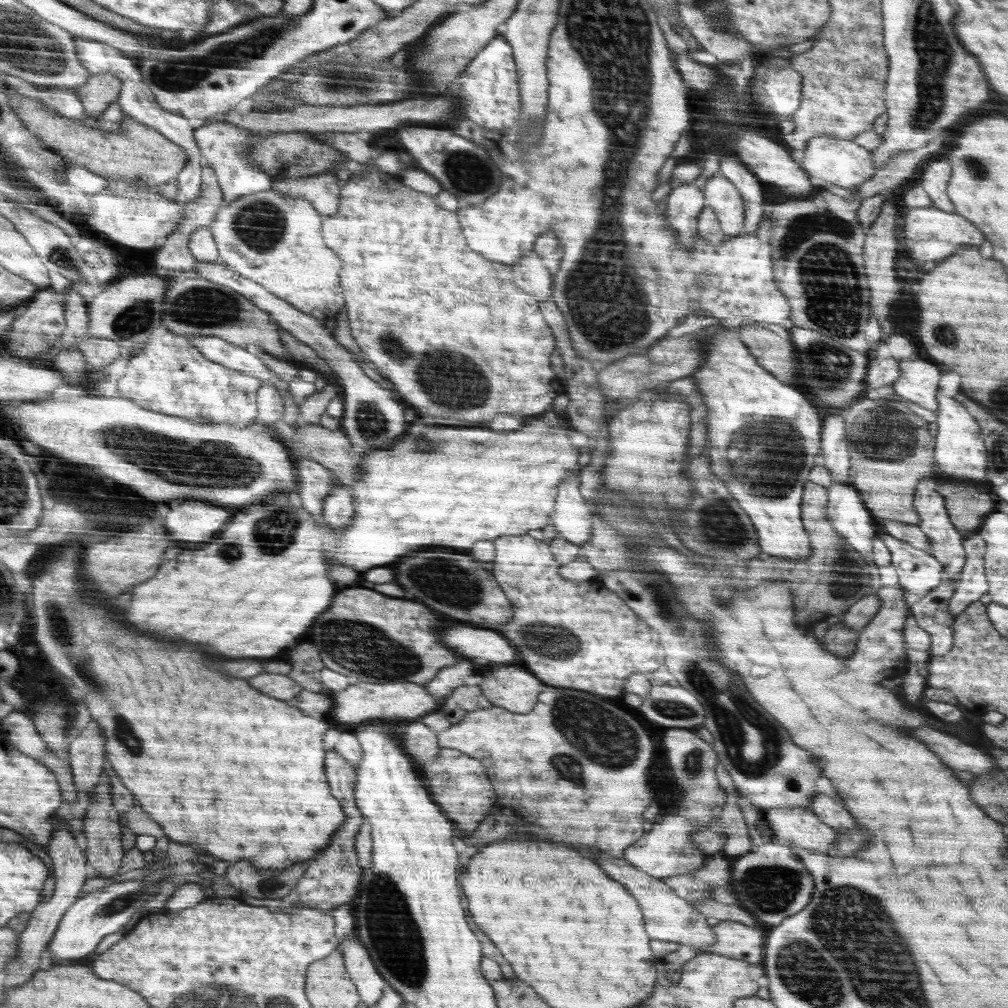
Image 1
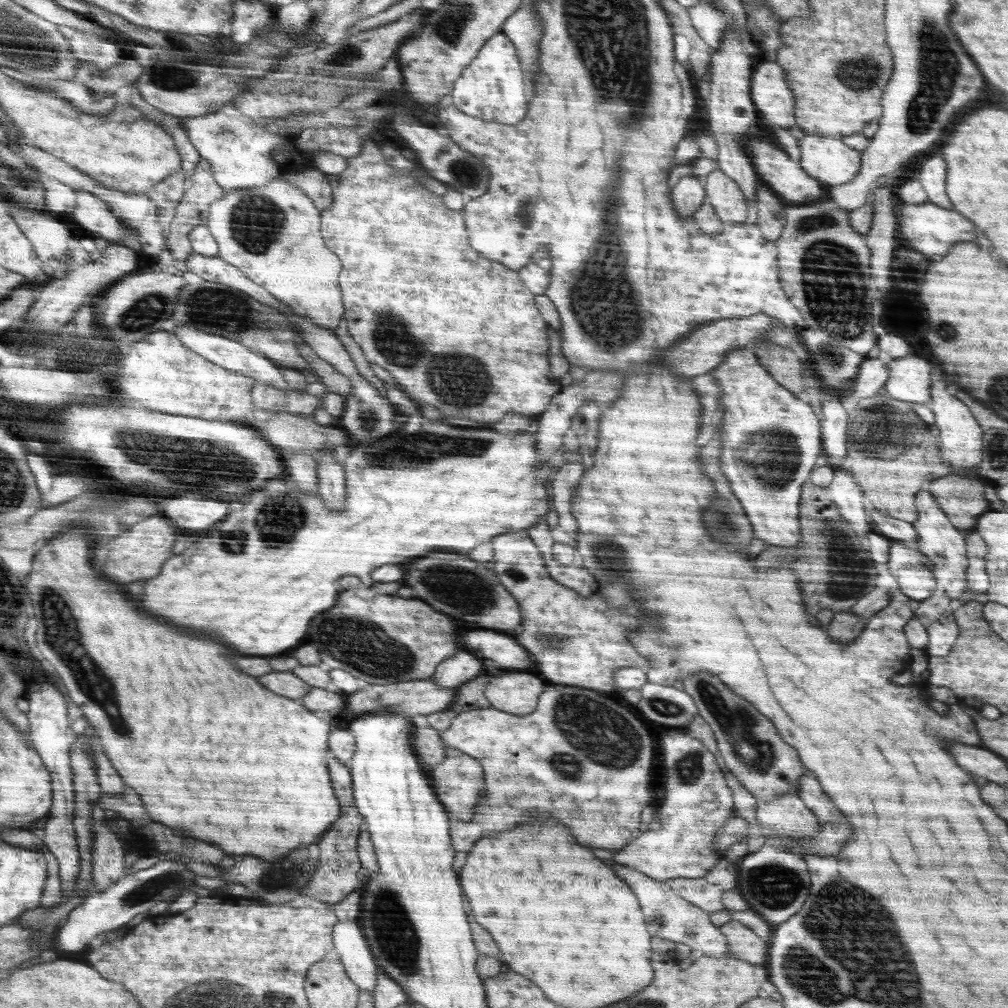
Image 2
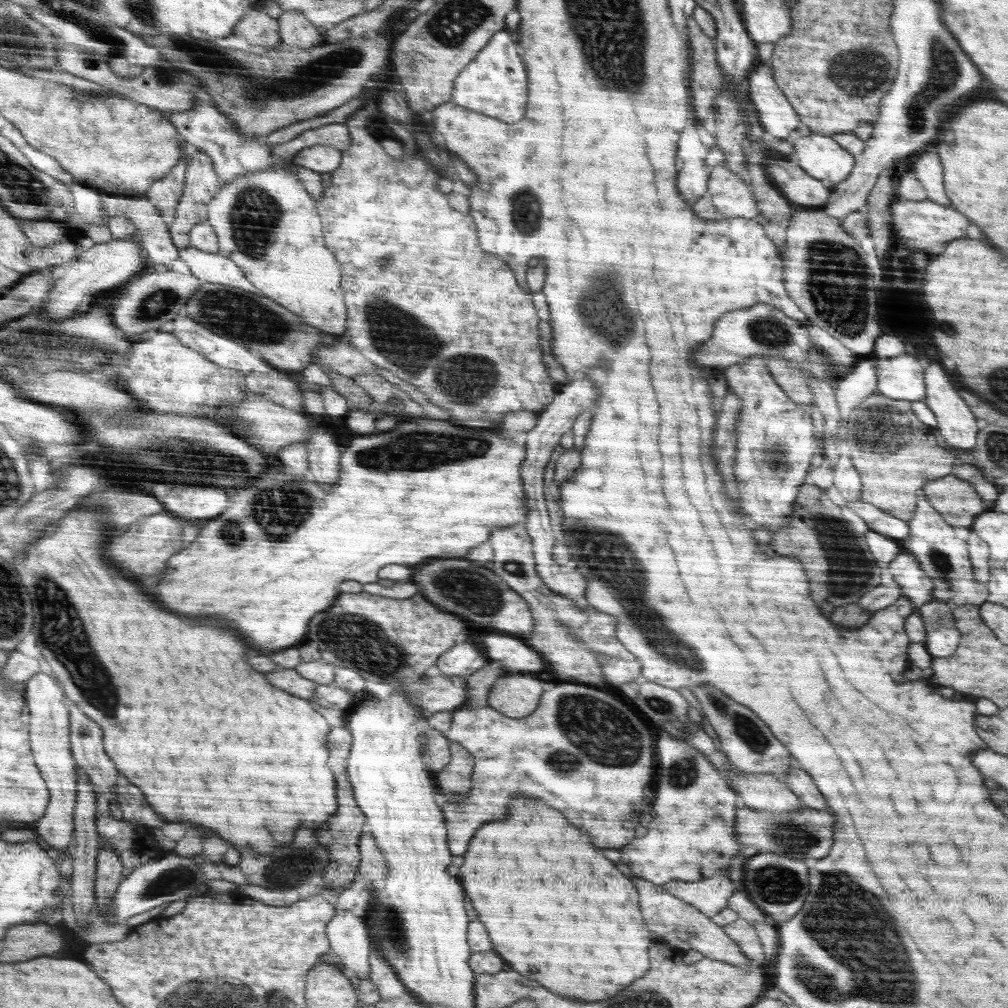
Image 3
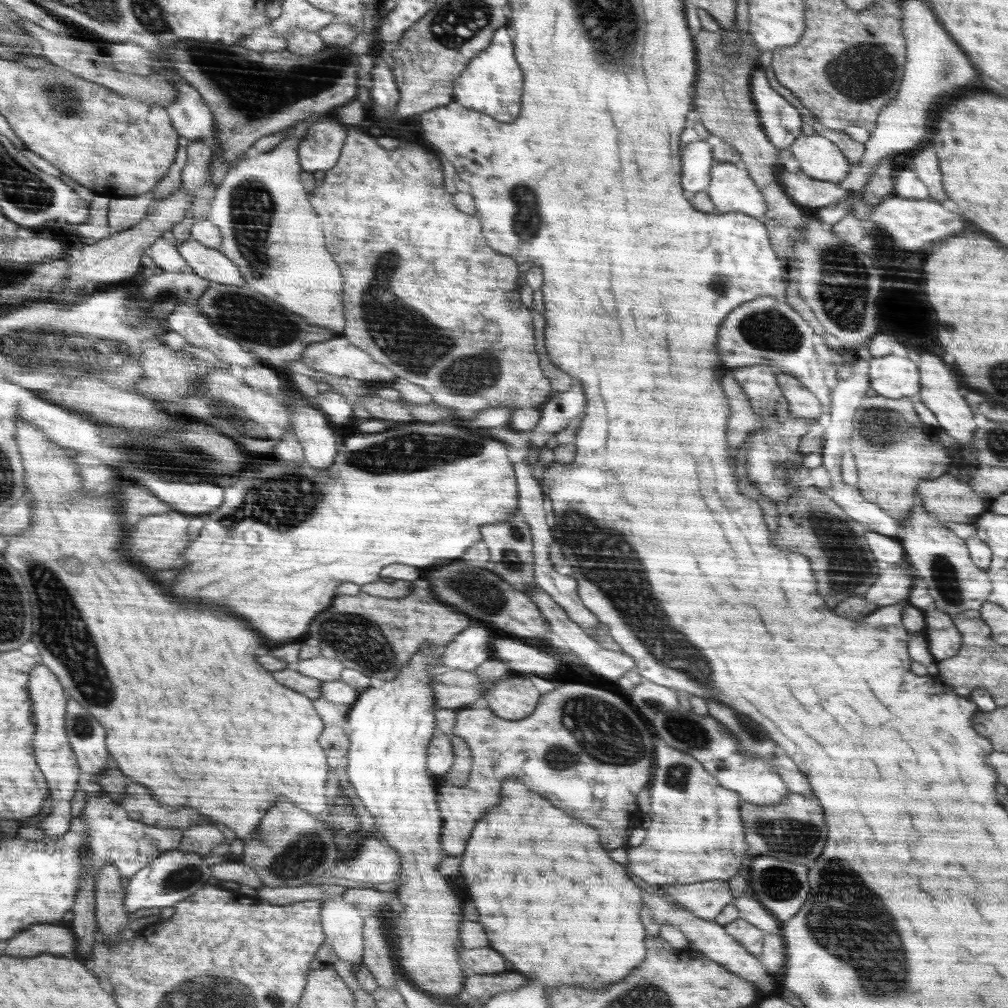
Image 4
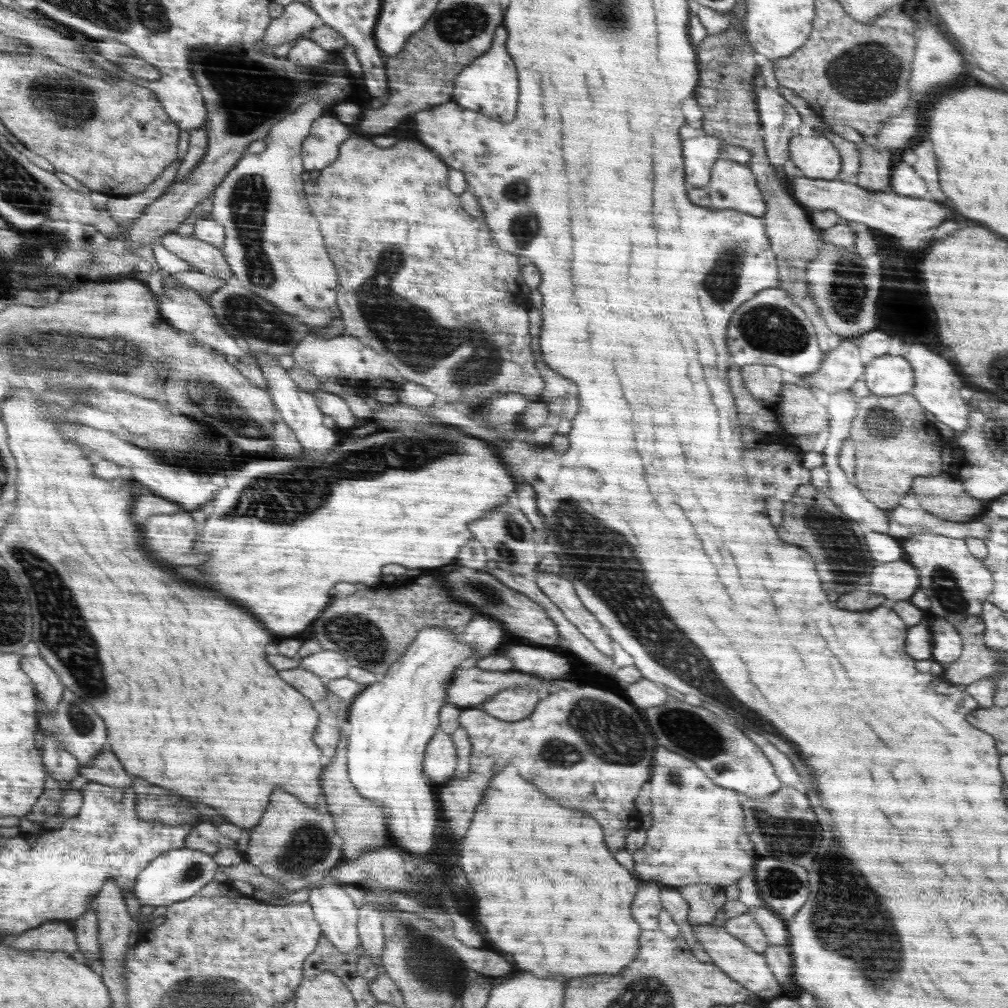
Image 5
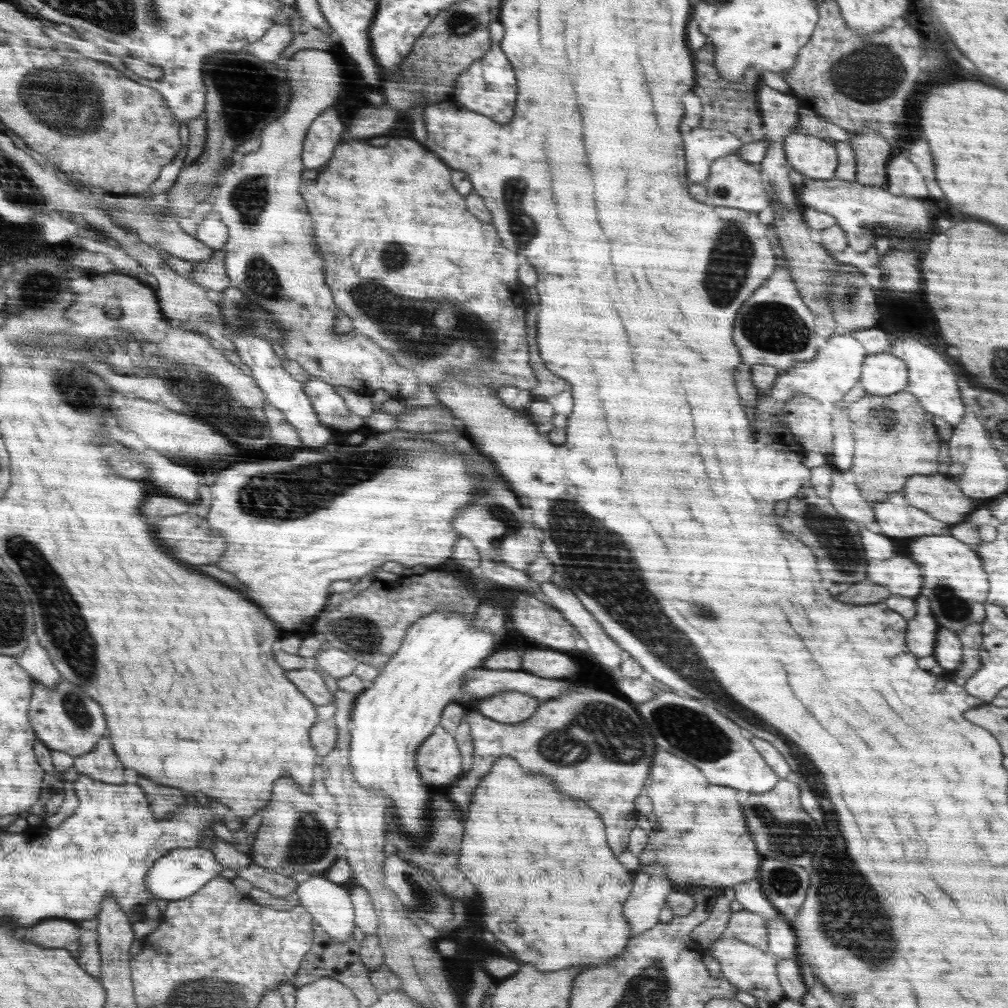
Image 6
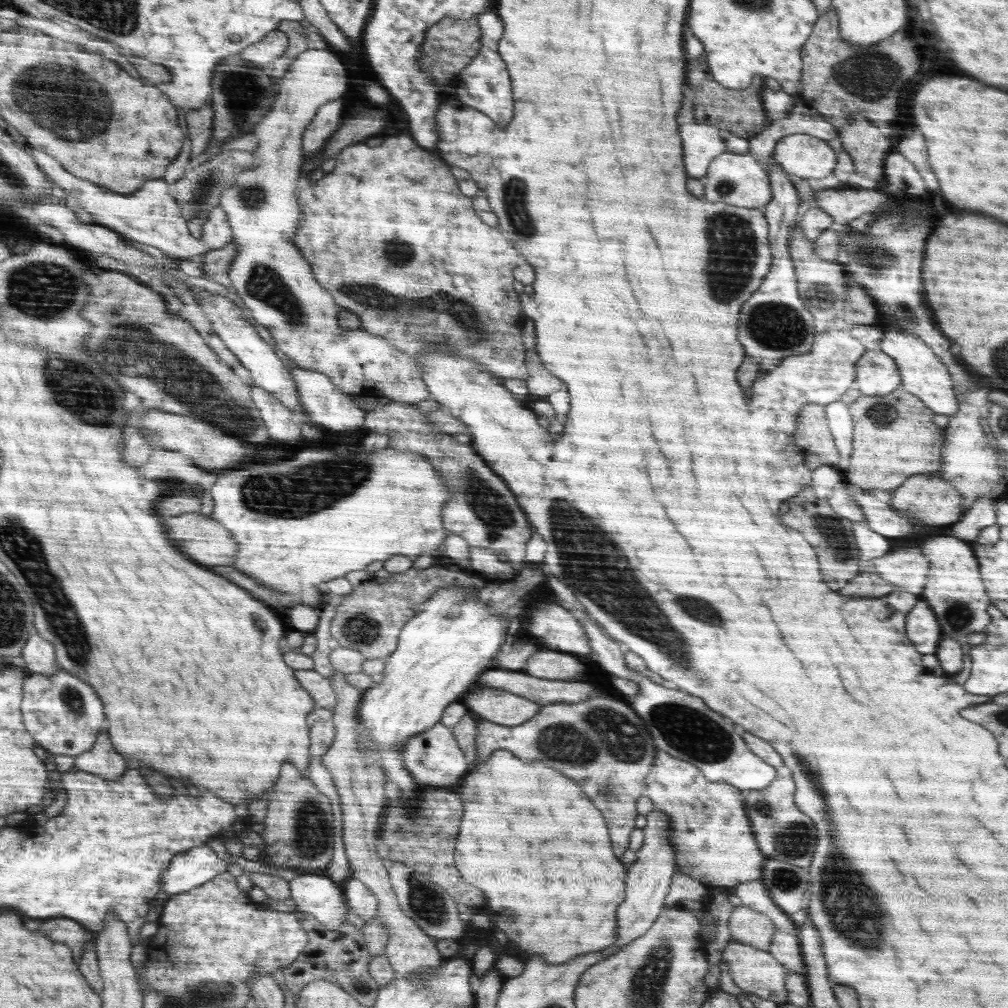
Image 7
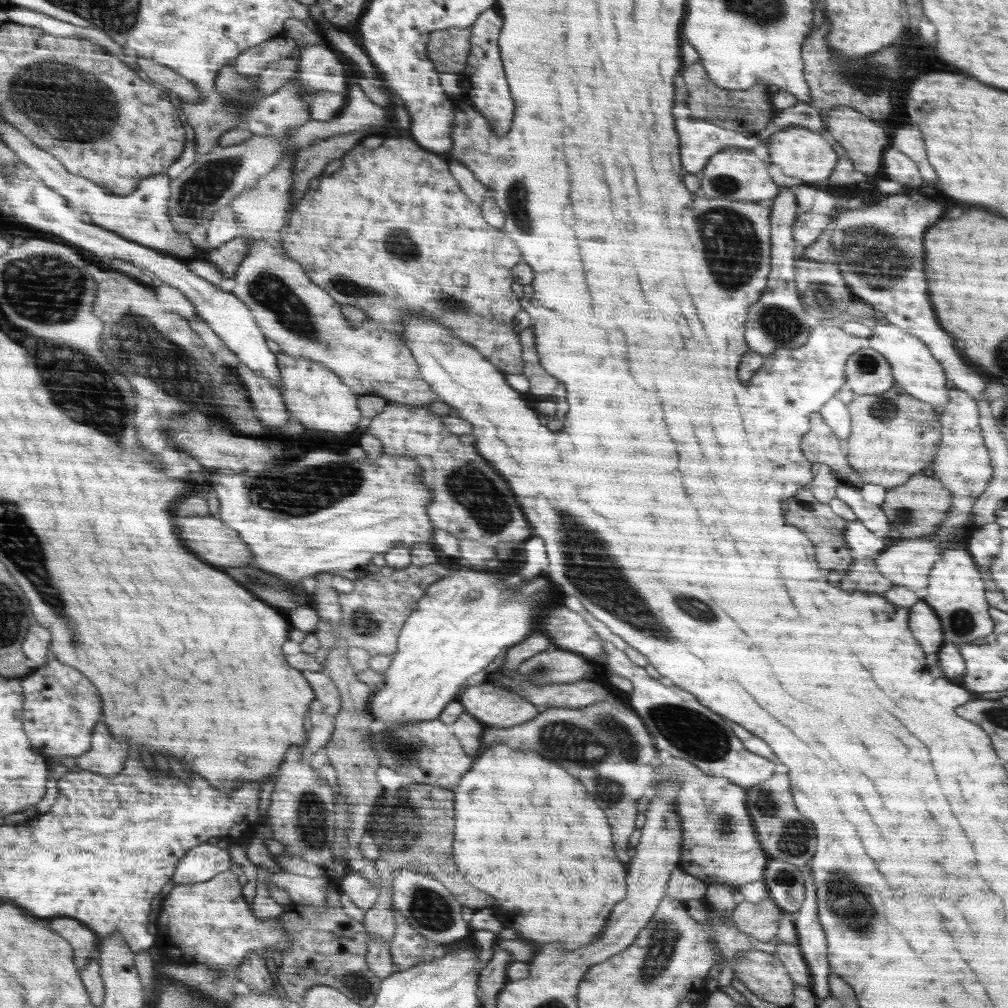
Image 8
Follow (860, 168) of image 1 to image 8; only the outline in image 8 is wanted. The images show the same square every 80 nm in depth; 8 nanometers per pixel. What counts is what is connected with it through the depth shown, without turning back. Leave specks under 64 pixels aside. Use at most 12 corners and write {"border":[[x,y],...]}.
{"border":[[776,132],[765,155],[784,176],[826,180],[839,159],[827,136]]}

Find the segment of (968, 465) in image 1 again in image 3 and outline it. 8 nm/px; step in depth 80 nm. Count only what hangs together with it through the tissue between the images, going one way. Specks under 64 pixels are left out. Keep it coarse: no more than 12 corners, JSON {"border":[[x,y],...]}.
{"border":[[930,362],[923,401],[954,454],[976,446],[977,418]]}

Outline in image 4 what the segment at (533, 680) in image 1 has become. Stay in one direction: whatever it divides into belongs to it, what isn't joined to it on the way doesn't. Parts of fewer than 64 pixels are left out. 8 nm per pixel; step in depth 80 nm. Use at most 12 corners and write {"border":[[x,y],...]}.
{"border":[[504,678],[483,705],[500,718],[532,714],[542,695],[530,679]]}

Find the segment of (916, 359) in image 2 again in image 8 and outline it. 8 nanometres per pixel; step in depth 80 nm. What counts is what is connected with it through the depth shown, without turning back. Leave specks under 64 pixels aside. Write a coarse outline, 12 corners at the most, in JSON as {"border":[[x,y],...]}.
{"border":[[867,346],[847,358],[845,383],[879,395],[895,383],[888,361]]}

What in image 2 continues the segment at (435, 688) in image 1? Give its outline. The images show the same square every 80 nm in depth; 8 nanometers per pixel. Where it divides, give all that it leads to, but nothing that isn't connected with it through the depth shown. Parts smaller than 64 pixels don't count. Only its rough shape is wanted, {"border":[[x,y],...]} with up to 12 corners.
{"border":[[457,650],[435,670],[434,682],[452,690],[470,682],[483,662]]}

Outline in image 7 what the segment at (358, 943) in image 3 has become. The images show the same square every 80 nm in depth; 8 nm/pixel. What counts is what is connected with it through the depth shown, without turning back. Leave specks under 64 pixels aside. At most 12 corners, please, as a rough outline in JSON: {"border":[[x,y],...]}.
{"border":[[329,876],[289,880],[297,910],[326,930],[348,921],[347,898]]}

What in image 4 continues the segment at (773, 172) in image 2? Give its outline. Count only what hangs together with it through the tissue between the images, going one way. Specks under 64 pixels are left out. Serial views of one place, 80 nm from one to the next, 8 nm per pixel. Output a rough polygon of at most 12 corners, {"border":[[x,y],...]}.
{"border":[[789,173],[778,178],[792,201],[812,211],[848,200],[846,186]]}

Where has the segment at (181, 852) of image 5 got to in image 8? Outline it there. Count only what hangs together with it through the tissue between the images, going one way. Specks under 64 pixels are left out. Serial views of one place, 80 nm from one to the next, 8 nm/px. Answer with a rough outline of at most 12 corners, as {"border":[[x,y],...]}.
{"border":[[206,842],[185,854],[172,880],[201,883],[230,870],[228,848]]}

